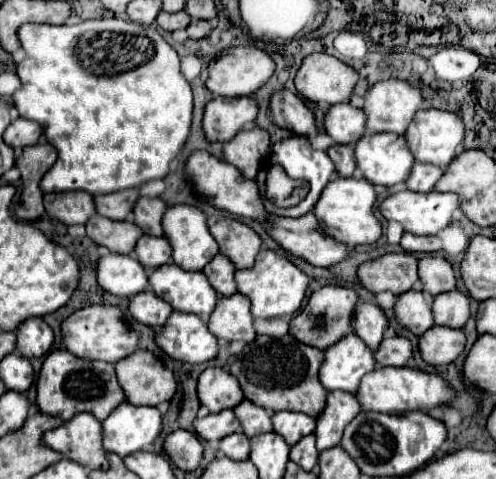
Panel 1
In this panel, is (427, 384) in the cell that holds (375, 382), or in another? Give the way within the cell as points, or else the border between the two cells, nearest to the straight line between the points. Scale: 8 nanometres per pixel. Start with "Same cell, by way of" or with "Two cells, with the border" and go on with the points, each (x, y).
Same cell, by way of (401, 372)

